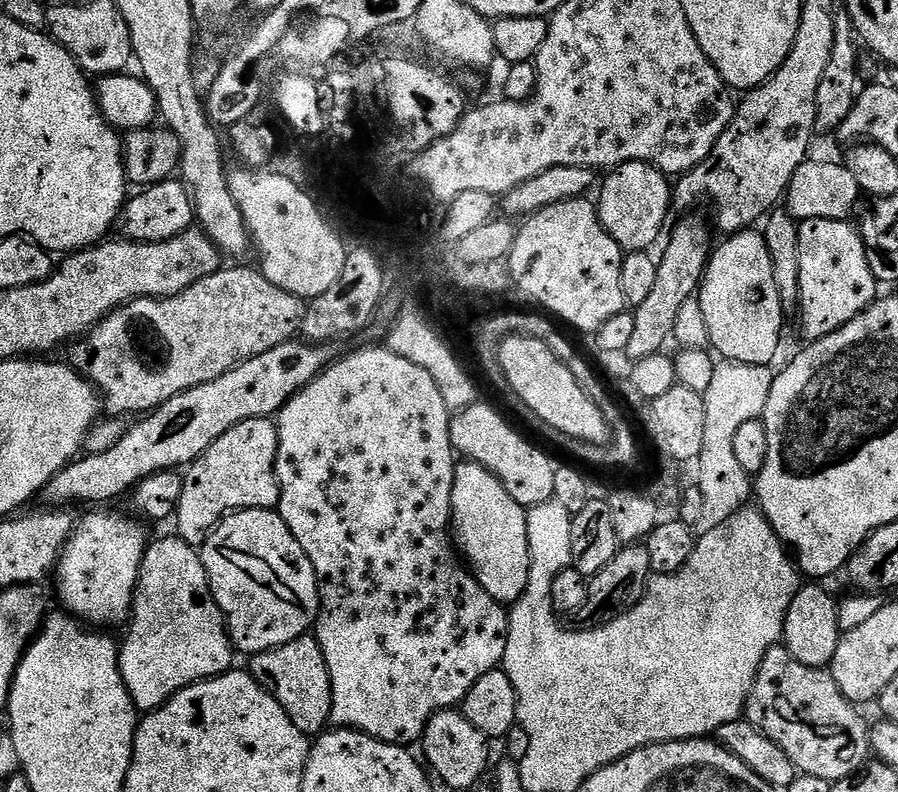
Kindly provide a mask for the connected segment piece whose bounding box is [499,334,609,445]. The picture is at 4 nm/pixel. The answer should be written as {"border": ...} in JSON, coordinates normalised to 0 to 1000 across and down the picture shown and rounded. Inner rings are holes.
{"border":[[[568,423],[557,437],[556,456],[569,497],[575,499],[604,534],[651,562],[671,562],[678,554],[675,528],[653,492],[644,487],[631,460],[620,452],[608,432],[588,423]]]}

